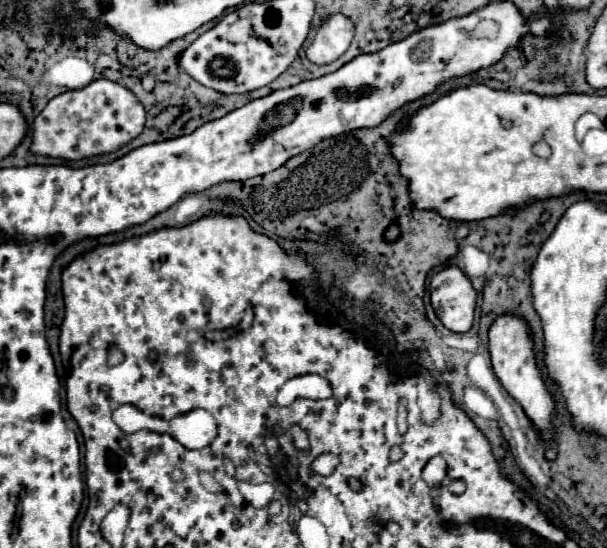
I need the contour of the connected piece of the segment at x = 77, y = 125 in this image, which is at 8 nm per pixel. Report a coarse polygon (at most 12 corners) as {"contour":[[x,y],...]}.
{"contour":[[111,80],[49,100],[31,150],[63,160],[139,136],[143,104]]}

